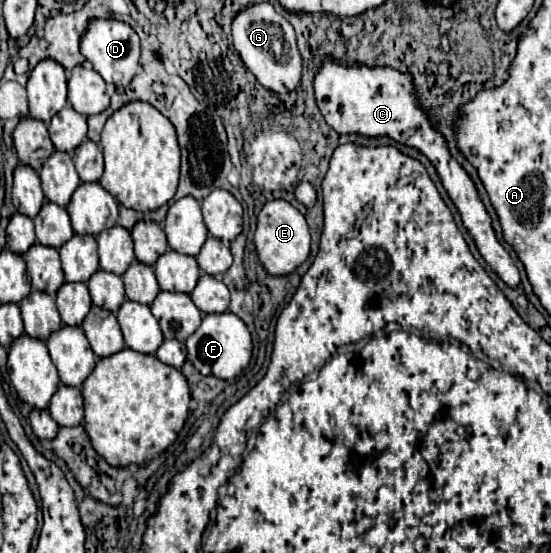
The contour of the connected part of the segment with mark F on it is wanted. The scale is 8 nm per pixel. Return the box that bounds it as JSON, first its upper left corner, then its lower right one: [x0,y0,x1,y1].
[185,312,251,380]

